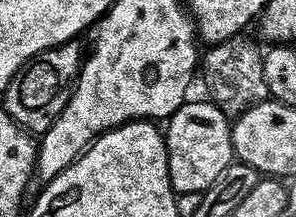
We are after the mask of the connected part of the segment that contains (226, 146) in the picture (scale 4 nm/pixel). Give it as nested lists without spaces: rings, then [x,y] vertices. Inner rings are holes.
[[[188,101],[169,120],[171,131],[166,131],[167,165],[171,175],[171,188],[176,195],[208,192],[223,181],[231,166],[237,162],[233,144],[232,119],[226,118],[214,101]]]

